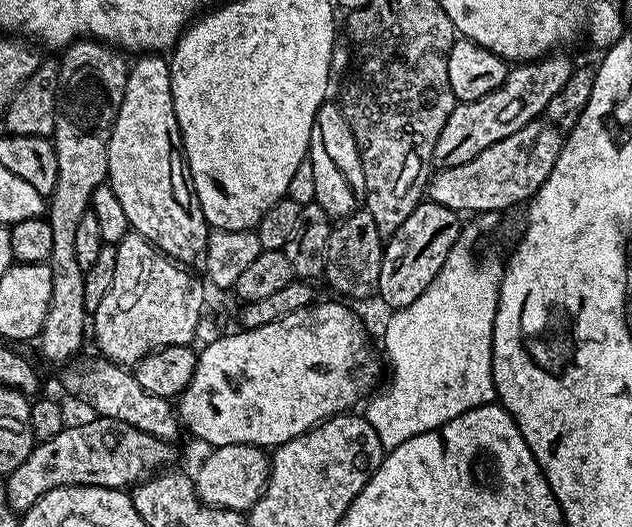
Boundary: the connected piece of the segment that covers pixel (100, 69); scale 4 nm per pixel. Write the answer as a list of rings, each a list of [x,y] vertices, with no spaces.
[[[87,38],[75,40],[63,49],[61,56],[64,57],[58,60],[60,91],[56,93],[56,129],[50,137],[53,146],[56,147],[58,182],[54,182],[54,190],[46,200],[46,219],[50,222],[51,232],[54,233],[54,250],[50,261],[50,306],[46,310],[46,320],[42,322],[38,345],[40,344],[41,354],[50,363],[63,365],[77,355],[75,352],[84,340],[84,328],[86,332],[86,321],[90,316],[86,310],[85,269],[78,266],[78,258],[74,255],[74,237],[78,234],[78,222],[82,222],[82,214],[90,210],[94,190],[98,190],[98,186],[105,184],[108,179],[108,143],[112,137],[112,127],[118,118],[118,110],[122,106],[122,98],[126,94],[130,64],[129,61],[124,61],[126,56],[123,51],[99,40]]]

